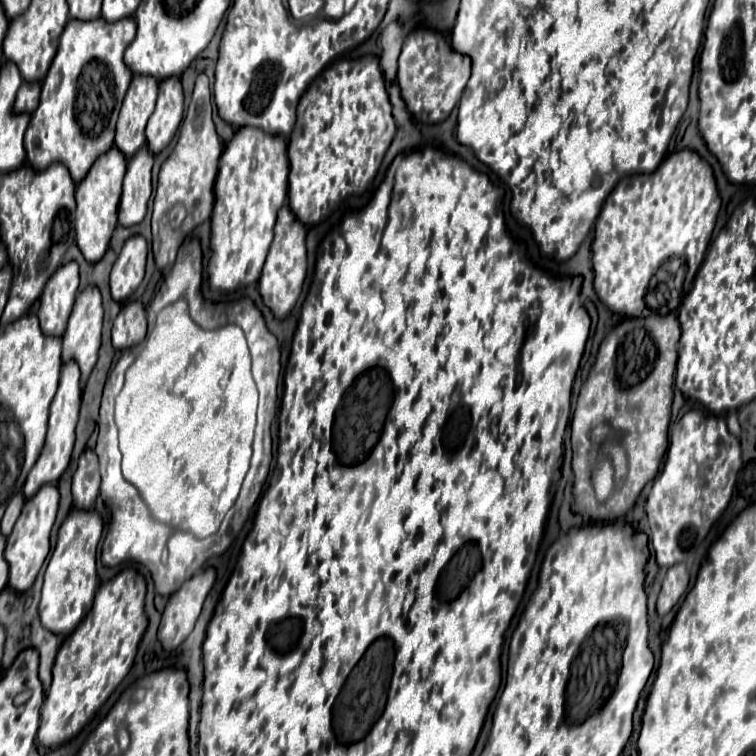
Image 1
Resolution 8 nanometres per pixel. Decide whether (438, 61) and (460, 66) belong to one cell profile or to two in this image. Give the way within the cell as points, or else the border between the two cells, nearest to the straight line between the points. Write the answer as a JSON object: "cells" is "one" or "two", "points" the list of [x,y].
{"cells":"one","points":[[449,60]]}

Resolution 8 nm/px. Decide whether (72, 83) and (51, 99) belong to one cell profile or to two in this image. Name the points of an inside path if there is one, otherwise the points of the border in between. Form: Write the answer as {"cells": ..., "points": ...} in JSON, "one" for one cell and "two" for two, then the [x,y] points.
{"cells":"one","points":[[55,106]]}

